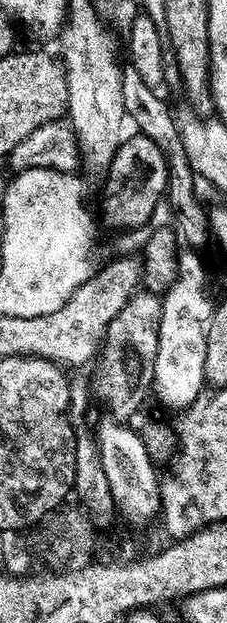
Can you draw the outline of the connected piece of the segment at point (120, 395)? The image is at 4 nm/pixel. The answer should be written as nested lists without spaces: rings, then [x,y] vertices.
[[[146,289],[138,290],[135,295],[130,297],[127,301],[127,305],[123,306],[123,309],[119,310],[119,315],[111,321],[110,327],[107,329],[106,337],[104,343],[101,344],[101,349],[99,354],[95,359],[95,366],[97,365],[97,387],[95,383],[95,391],[101,394],[101,399],[103,402],[109,406],[108,414],[110,416],[116,417],[118,420],[125,421],[128,420],[128,415],[140,405],[145,399],[145,394],[148,396],[150,394],[151,388],[153,386],[153,370],[155,369],[155,353],[159,353],[159,331],[160,331],[160,319],[162,311],[162,296],[153,291]]]

